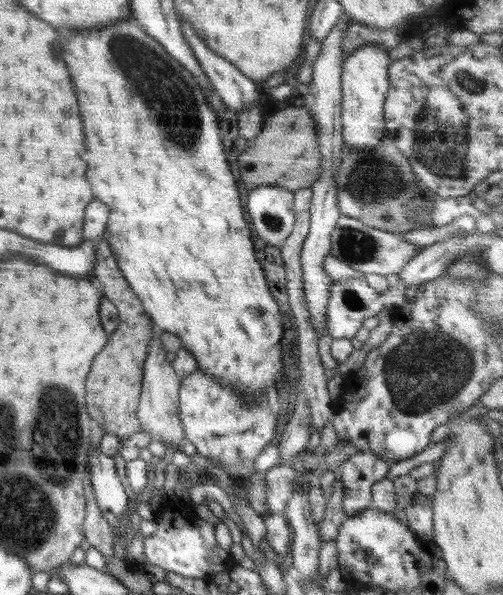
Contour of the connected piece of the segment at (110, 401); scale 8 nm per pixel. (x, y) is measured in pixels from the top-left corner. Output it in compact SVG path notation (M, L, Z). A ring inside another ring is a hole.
M99 238L94 247L94 278L101 282L104 296L117 308L120 326L109 336L104 350L94 358L92 370L86 378L86 404L90 418L100 425L104 432L125 440L141 430L137 408L142 390L144 361L151 335L154 333L153 324L144 314L140 300L130 290L129 282L122 276L110 245Z

